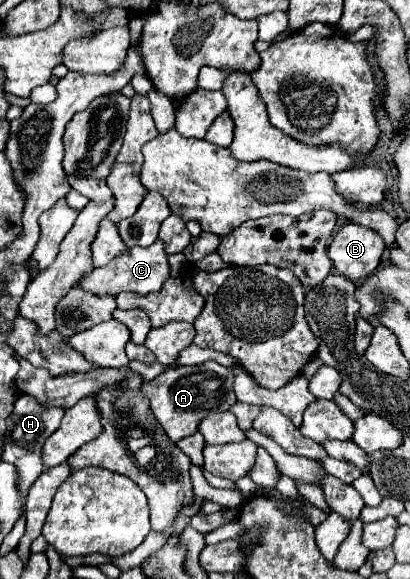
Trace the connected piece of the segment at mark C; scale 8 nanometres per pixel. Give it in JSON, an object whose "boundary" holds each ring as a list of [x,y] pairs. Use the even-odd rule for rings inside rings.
{"boundary":[[[156,239],[150,247],[132,247],[128,253],[122,253],[114,257],[108,265],[96,267],[92,273],[84,275],[80,285],[86,291],[98,293],[98,295],[118,295],[122,291],[134,291],[140,295],[160,291],[160,287],[170,277],[170,265],[168,265],[168,253],[164,249],[162,239]]]}

